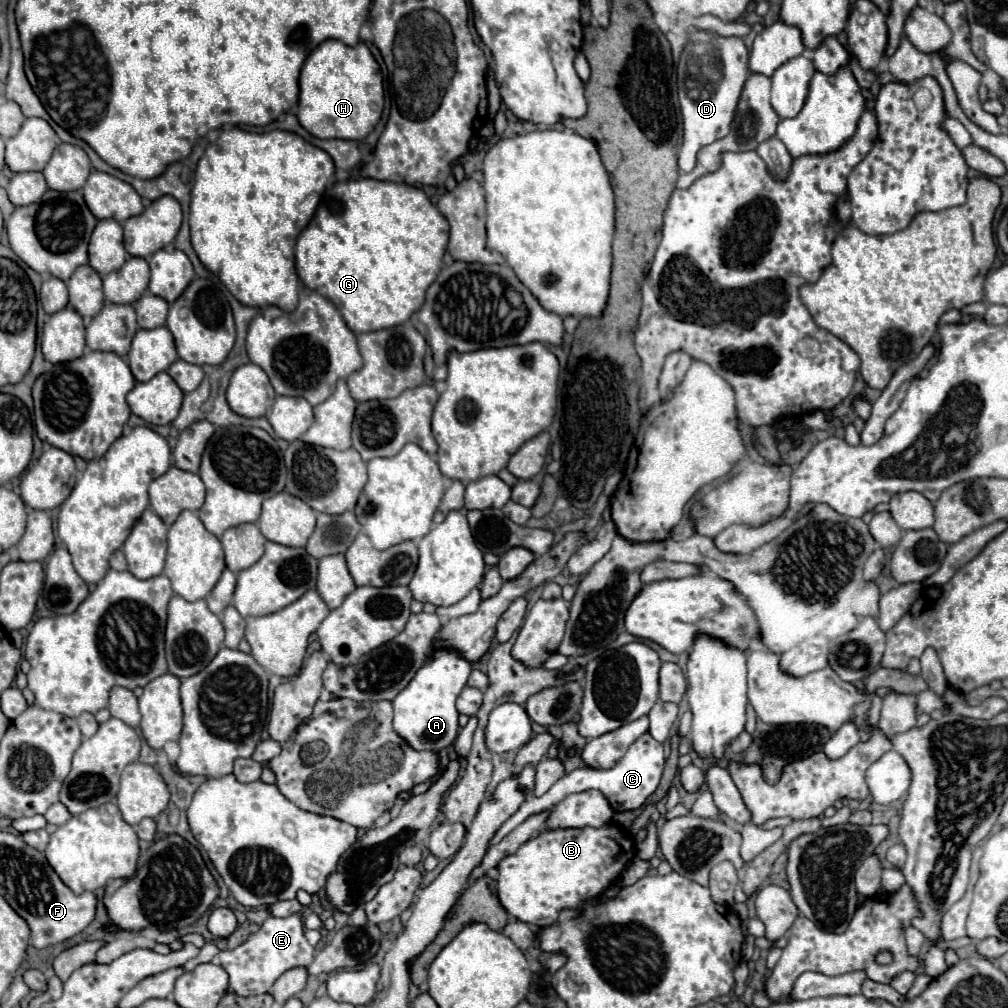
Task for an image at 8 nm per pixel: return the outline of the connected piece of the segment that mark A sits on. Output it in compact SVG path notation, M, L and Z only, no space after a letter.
M438 650L432 660L416 672L410 684L396 696L394 704L394 730L400 738L408 742L414 750L440 752L454 744L458 736L458 710L456 698L466 686L466 680L472 672L472 664L460 658L456 652Z

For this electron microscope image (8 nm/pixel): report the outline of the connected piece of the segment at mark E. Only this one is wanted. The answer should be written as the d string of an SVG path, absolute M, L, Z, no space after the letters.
M292 914L288 918L268 918L256 934L252 934L244 944L234 950L222 950L218 954L220 964L230 976L230 988L238 996L254 996L264 994L278 980L280 974L294 966L308 966L314 958L316 950L304 938L302 916Z

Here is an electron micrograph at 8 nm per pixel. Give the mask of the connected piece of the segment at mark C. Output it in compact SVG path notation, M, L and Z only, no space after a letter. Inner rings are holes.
M644 734L640 736L626 752L626 756L612 768L608 770L594 770L594 768L578 768L566 776L562 776L544 796L536 798L534 794L528 796L528 800L524 800L524 804L518 808L518 812L508 818L502 828L496 832L492 844L498 844L508 832L512 832L518 824L522 824L530 814L536 814L536 812L542 812L542 810L548 810L552 808L554 804L558 804L560 800L564 800L566 796L570 794L576 794L576 792L584 792L584 790L600 790L610 806L616 810L616 812L622 812L622 810L636 810L640 806L644 806L644 802L648 800L648 796L652 796L660 784L660 776L662 776L662 770L664 770L664 748L660 742L652 740L650 734Z

